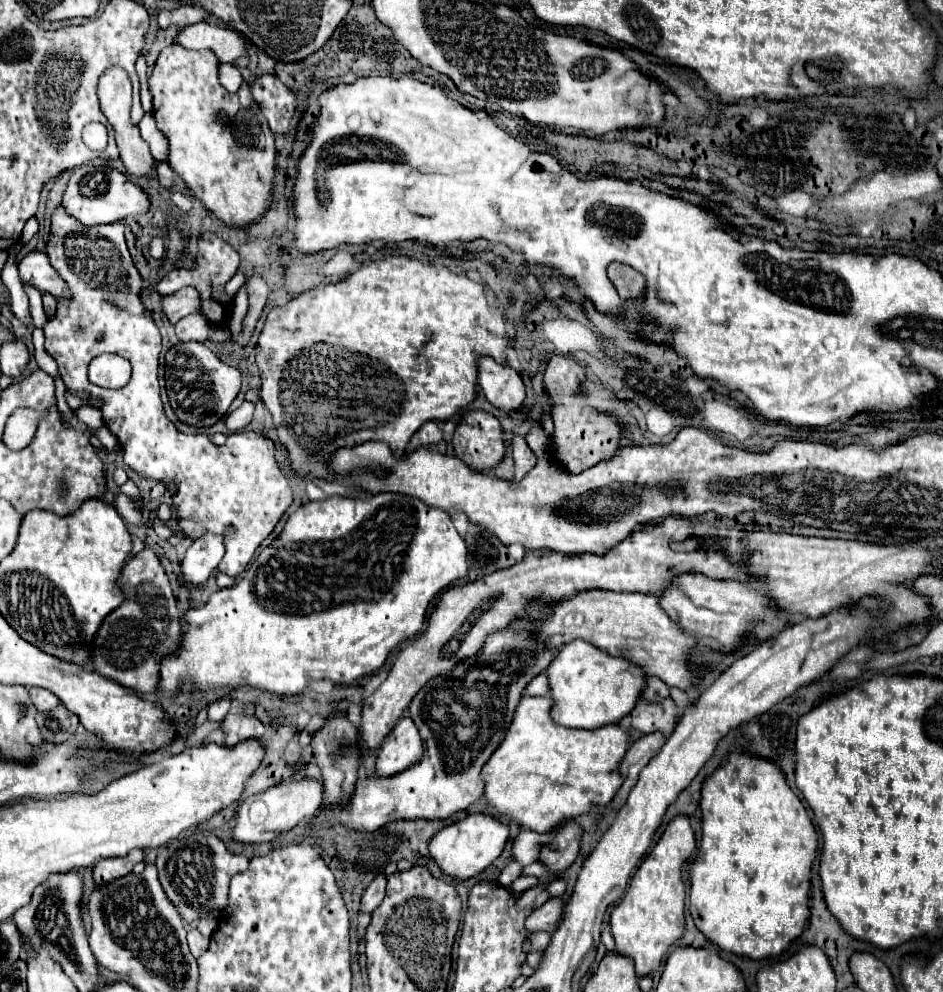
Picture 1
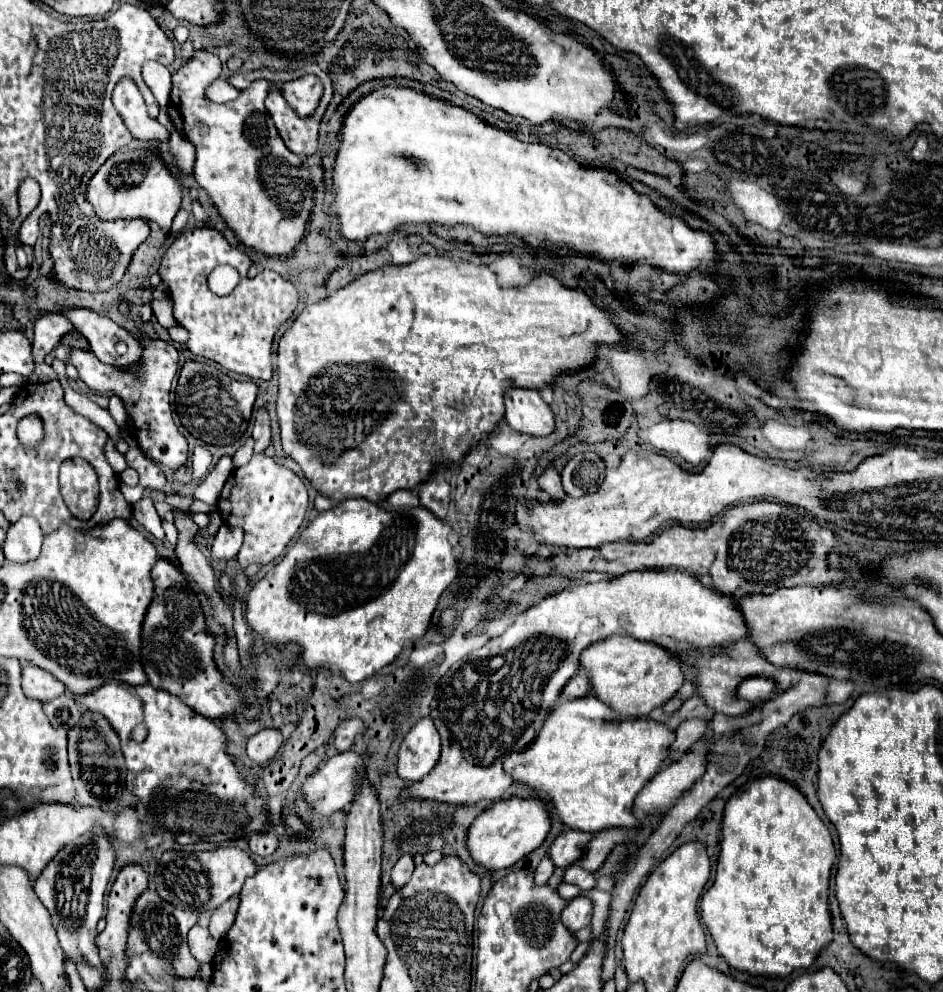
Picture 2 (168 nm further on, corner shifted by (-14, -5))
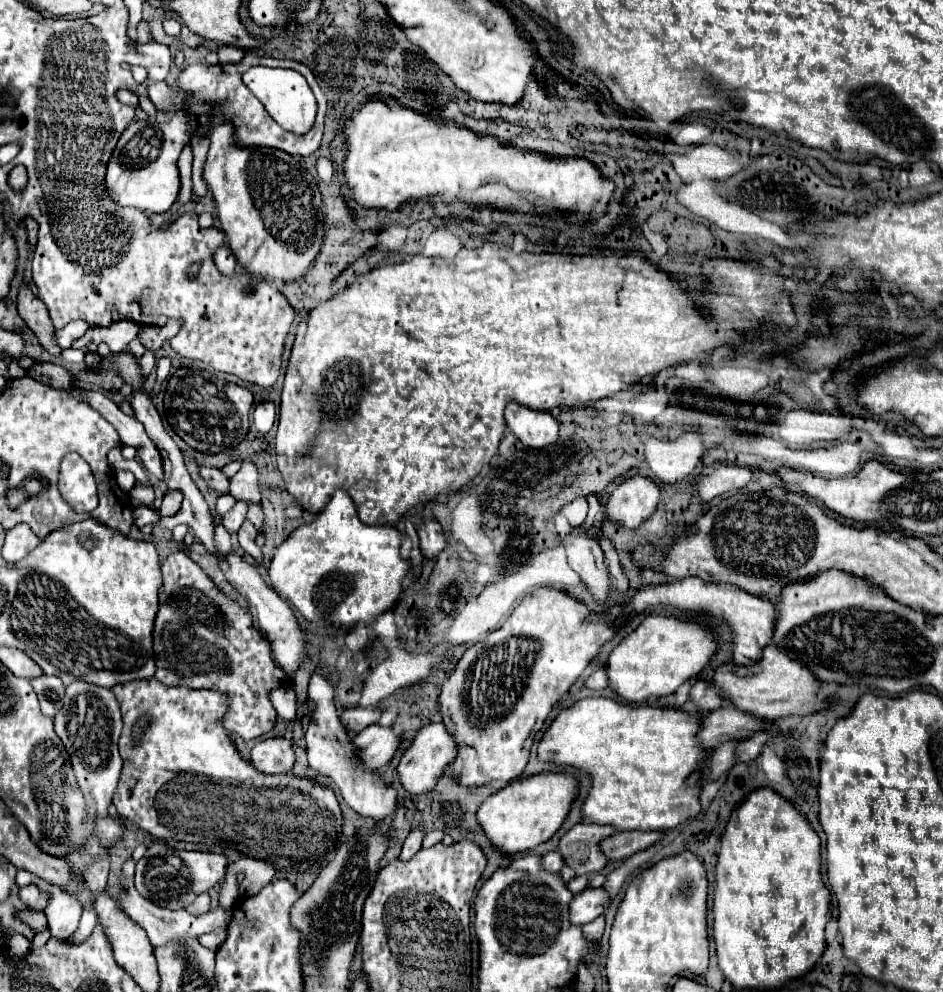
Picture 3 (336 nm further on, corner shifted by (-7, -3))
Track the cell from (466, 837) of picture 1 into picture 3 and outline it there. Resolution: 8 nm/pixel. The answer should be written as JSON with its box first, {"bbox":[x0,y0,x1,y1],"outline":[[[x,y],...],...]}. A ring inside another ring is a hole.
{"bbox":[476,774,576,856],"outline":[[[536,774],[530,778],[520,778],[492,794],[478,808],[476,820],[494,848],[514,856],[550,840],[562,826],[574,796],[576,782],[570,774]]]}

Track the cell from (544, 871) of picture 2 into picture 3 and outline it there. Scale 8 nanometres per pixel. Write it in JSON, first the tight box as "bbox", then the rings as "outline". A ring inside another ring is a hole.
{"bbox":[542,852,564,872],"outline":[[[548,852],[542,856],[542,868],[548,872],[558,872],[564,866],[564,862],[560,860],[558,852]]]}

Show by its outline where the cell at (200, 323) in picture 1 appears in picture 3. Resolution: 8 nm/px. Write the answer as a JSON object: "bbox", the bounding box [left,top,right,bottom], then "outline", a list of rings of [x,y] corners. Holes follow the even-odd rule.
{"bbox":[138,318,178,350],"outline":[[[169,318],[164,326],[146,326],[146,328],[142,328],[138,332],[138,338],[146,348],[158,350],[164,342],[168,342],[176,334],[178,334],[178,322],[174,322],[173,318]]]}

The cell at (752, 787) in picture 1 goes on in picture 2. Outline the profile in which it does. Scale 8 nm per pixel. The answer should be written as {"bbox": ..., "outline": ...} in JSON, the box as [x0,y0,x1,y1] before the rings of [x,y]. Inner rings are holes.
{"bbox":[701,776,835,976],"outline":[[[765,776],[765,778],[753,780],[737,796],[731,796],[731,800],[725,806],[721,834],[723,834],[723,840],[721,840],[721,854],[719,854],[719,862],[717,862],[715,882],[701,900],[701,918],[703,918],[705,926],[709,928],[719,954],[727,960],[727,964],[733,970],[747,972],[751,976],[789,976],[797,968],[809,968],[813,964],[813,960],[819,956],[819,952],[833,940],[831,914],[829,914],[829,876],[831,876],[831,866],[835,860],[835,846],[833,846],[831,834],[829,834],[829,828],[823,824],[823,820],[815,814],[815,810],[809,806],[805,796],[795,786],[787,784],[785,780]]]}

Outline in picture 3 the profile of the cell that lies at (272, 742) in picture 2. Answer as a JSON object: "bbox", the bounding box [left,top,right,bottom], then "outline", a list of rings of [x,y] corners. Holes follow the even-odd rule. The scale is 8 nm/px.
{"bbox":[250,738,294,774],"outline":[[[266,738],[252,748],[250,760],[264,774],[286,774],[294,764],[292,742],[286,738]]]}

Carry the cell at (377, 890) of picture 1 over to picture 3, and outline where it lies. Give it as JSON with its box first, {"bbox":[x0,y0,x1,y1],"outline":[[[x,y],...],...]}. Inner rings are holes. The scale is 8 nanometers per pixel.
{"bbox":[400,830,424,860],"outline":[[[412,830],[412,834],[408,834],[408,838],[406,838],[404,844],[402,844],[400,860],[410,860],[410,858],[422,848],[422,838],[424,838],[424,832]]]}

